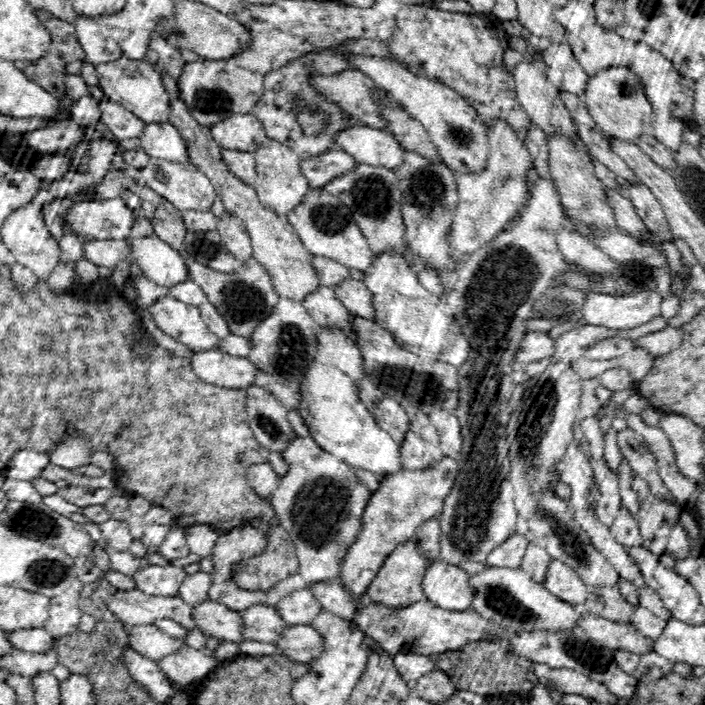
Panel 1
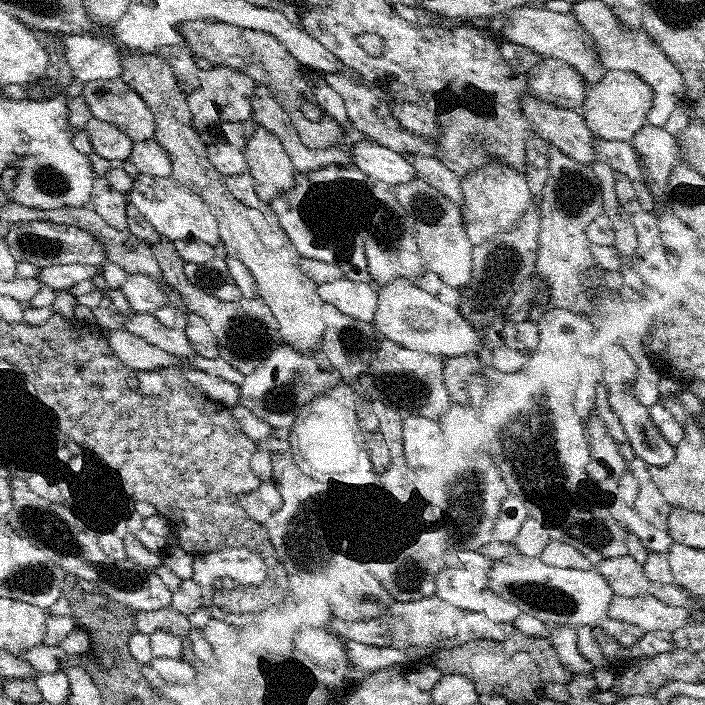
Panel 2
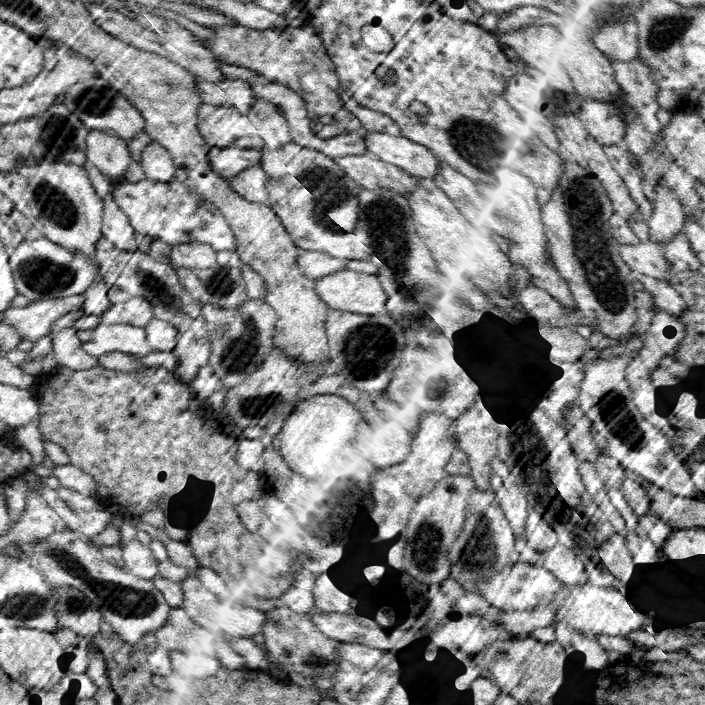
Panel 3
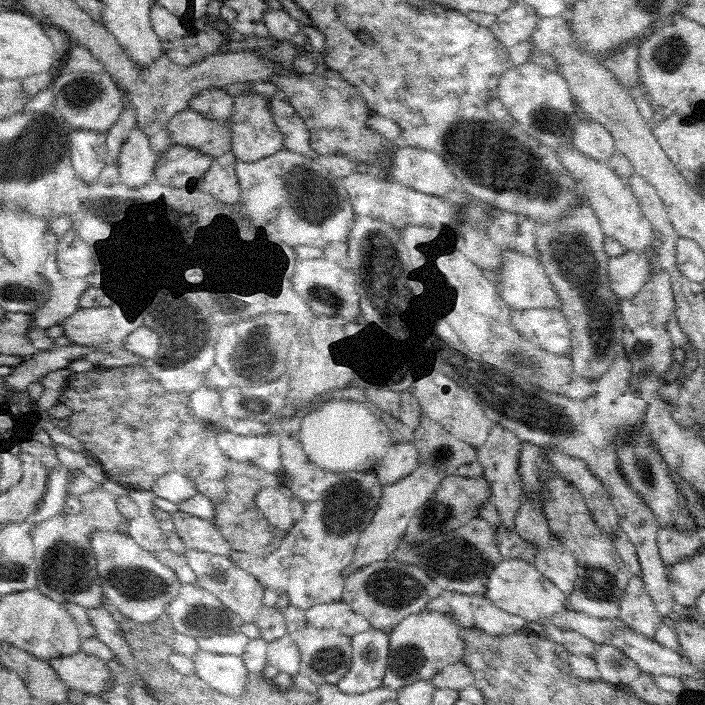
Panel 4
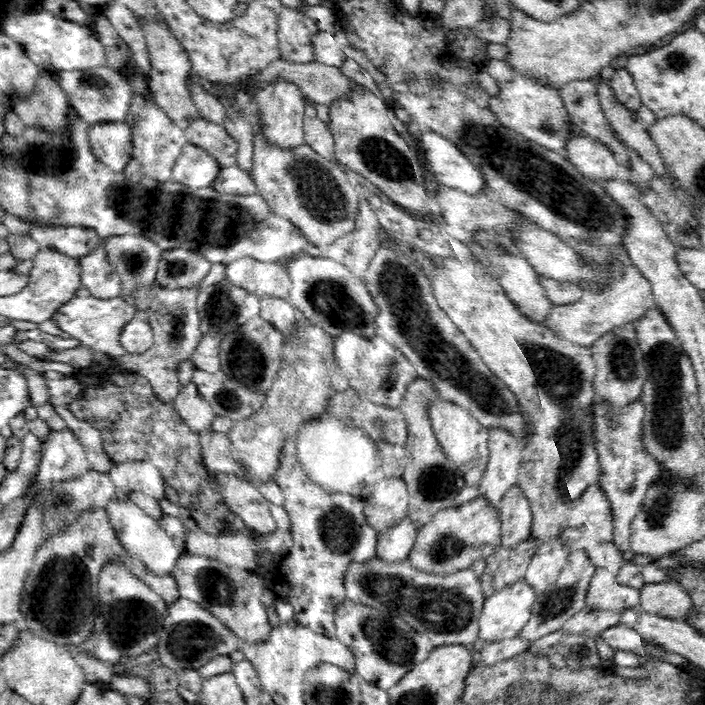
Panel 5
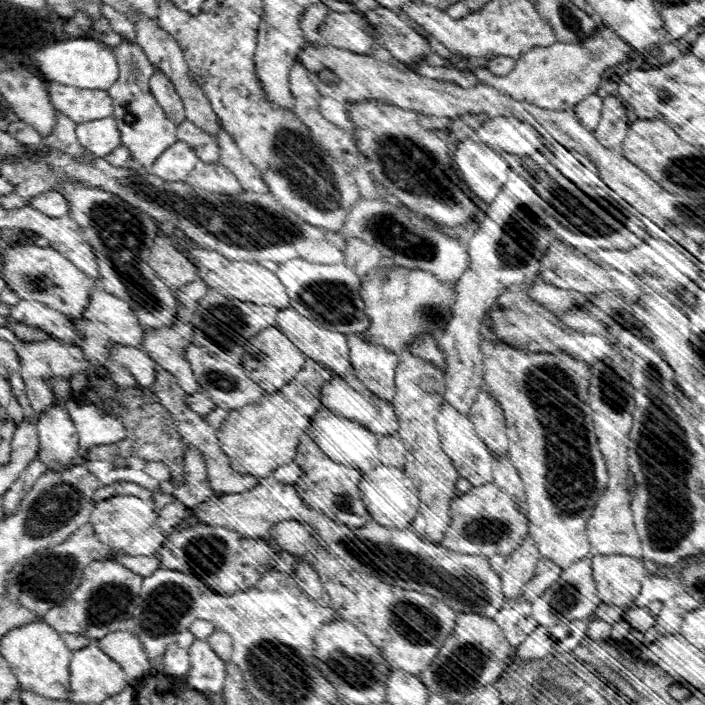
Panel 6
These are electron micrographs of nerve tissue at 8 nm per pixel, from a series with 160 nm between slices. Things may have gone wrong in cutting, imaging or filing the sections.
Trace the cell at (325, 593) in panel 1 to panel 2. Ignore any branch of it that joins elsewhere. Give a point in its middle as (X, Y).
(359, 597)

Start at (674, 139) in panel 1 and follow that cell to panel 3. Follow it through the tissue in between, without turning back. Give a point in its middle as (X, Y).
(636, 76)

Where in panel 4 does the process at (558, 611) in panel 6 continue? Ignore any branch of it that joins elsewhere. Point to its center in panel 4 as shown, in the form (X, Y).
(603, 572)

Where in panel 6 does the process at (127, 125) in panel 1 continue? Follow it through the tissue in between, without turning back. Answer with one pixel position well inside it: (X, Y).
(101, 137)

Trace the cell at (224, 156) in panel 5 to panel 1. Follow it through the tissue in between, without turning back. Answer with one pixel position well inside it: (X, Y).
(212, 91)

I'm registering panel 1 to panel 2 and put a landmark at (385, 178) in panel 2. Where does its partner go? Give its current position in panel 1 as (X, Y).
(390, 169)

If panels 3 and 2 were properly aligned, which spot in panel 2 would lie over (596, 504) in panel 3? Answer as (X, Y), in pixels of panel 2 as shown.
(616, 520)

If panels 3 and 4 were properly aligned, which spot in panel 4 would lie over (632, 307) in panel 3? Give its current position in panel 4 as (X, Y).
(621, 324)

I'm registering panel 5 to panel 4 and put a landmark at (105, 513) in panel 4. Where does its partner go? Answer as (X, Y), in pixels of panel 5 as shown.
(103, 518)

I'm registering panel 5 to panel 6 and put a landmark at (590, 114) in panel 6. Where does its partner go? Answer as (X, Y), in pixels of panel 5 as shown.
(593, 107)

